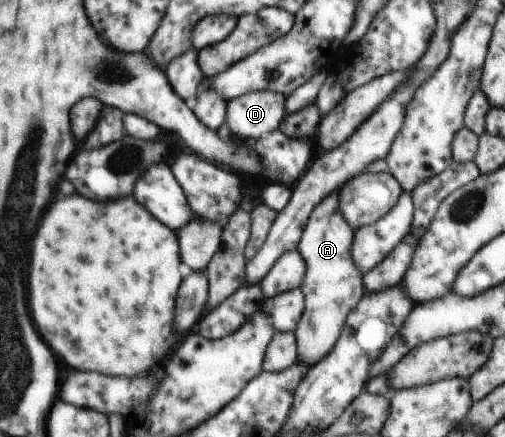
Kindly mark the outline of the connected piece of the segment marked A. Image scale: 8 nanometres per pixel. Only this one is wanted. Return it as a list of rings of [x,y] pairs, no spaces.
[[[339,191],[325,196],[307,219],[299,245],[306,263],[306,274],[300,289],[305,296],[305,307],[295,334],[297,362],[314,366],[328,356],[347,321],[350,311],[364,296],[363,274],[351,255],[355,232],[339,209]]]

